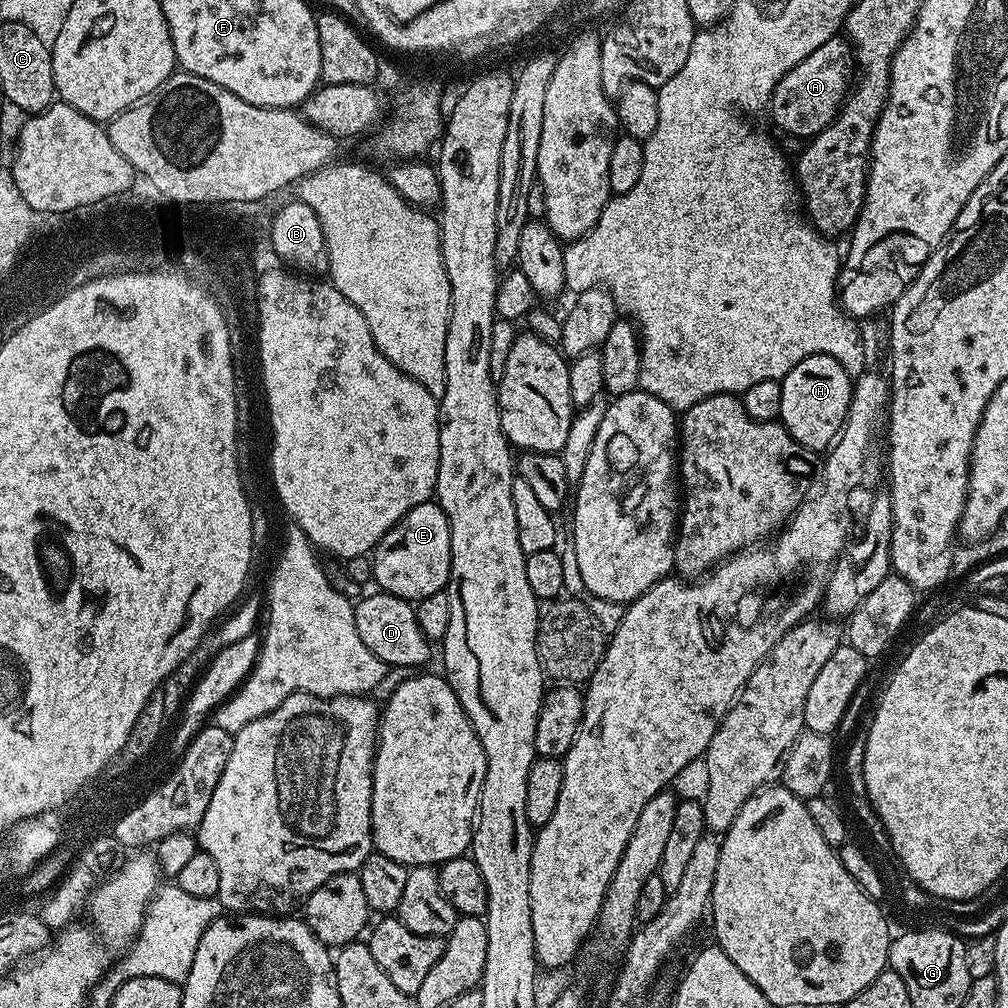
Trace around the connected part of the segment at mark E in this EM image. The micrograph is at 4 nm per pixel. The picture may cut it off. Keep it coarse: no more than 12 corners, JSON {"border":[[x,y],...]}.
{"border":[[430,499],[370,553],[375,587],[409,602],[445,591],[450,522]]}

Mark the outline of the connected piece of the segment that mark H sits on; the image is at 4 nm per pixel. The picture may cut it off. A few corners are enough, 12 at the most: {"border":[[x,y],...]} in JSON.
{"border":[[811,356],[780,381],[779,423],[813,454],[836,443],[853,377]]}

